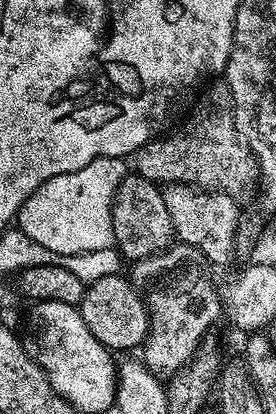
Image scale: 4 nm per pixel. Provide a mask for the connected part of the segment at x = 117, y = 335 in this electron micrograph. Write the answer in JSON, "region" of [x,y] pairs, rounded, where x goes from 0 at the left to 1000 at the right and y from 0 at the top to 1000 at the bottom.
{"region":[[[388,664],[377,671],[348,674],[337,686],[312,693],[286,737],[304,785],[326,790],[333,812],[406,850],[475,845],[489,836],[507,838],[540,800],[540,758],[522,717],[496,703],[471,674],[464,681],[457,671],[449,664]]]}

